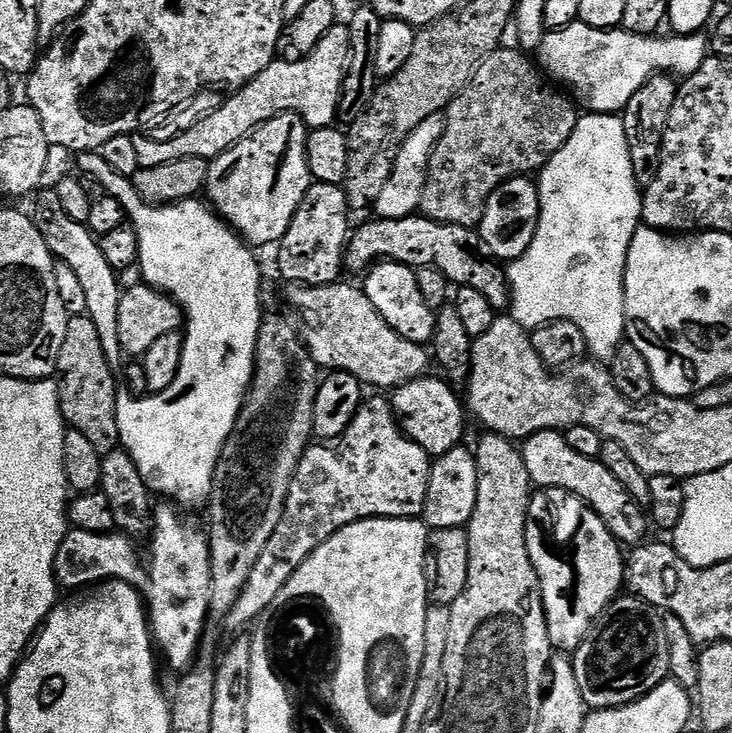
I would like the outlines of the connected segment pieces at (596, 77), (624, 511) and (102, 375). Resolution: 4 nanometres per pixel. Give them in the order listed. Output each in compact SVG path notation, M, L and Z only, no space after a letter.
M582 23L571 24L559 30L548 30L544 33L544 41L538 50L539 63L544 63L543 71L549 77L553 76L557 80L557 85L565 84L572 88L571 95L577 101L588 107L587 111L592 114L620 114L642 90L642 86L650 79L653 74L671 74L676 78L687 78L695 74L702 66L702 62L710 55L710 44L703 35L678 36L668 34L665 40L659 40L659 35L636 36L633 32L623 30L598 30Z
M559 431L535 432L522 444L524 465L528 471L528 479L533 485L544 490L563 490L572 493L593 508L604 519L604 525L612 531L613 536L624 546L636 546L645 539L644 531L650 528L650 520L639 503L632 499L610 474L610 470L599 459L578 454L568 445L567 439Z
M69 315L66 339L62 341L56 370L60 409L64 415L65 425L71 431L82 434L94 446L94 450L98 450L102 458L117 451L120 448L116 413L118 382L115 376L117 375L106 362L105 350L102 350L97 327L88 315Z

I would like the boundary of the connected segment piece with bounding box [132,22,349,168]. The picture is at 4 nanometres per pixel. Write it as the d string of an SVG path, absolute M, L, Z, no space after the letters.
M337 22L332 29L314 46L311 54L301 60L275 59L266 70L259 72L249 84L241 84L231 93L232 96L225 104L220 104L209 116L201 118L197 124L189 126L185 132L172 136L169 140L151 140L145 134L132 136L134 150L138 150L138 162L140 167L162 166L162 162L174 162L178 158L202 158L209 162L216 159L226 150L230 150L242 138L246 138L258 125L273 120L275 116L281 116L284 112L293 112L300 116L309 129L331 128L337 123L336 116L340 112L340 97L344 87L344 73L348 67L349 34L343 23Z

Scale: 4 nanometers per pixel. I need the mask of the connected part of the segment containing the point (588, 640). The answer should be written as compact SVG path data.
M613 599L575 649L572 669L589 709L622 708L625 704L633 704L669 679L670 650L664 629L665 617L643 599L631 599Z

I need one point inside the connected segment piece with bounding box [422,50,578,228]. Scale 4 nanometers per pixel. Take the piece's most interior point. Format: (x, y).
(505, 122)

